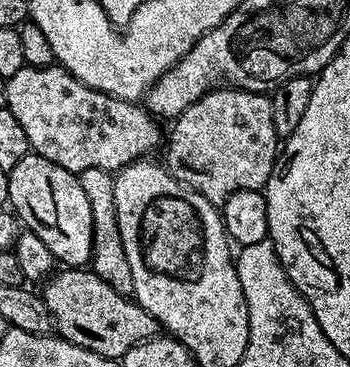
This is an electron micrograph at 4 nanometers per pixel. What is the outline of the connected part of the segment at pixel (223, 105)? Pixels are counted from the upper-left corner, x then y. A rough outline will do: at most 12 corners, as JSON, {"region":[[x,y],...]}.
{"region":[[213,88],[171,121],[166,167],[211,204],[263,190],[271,95]]}

